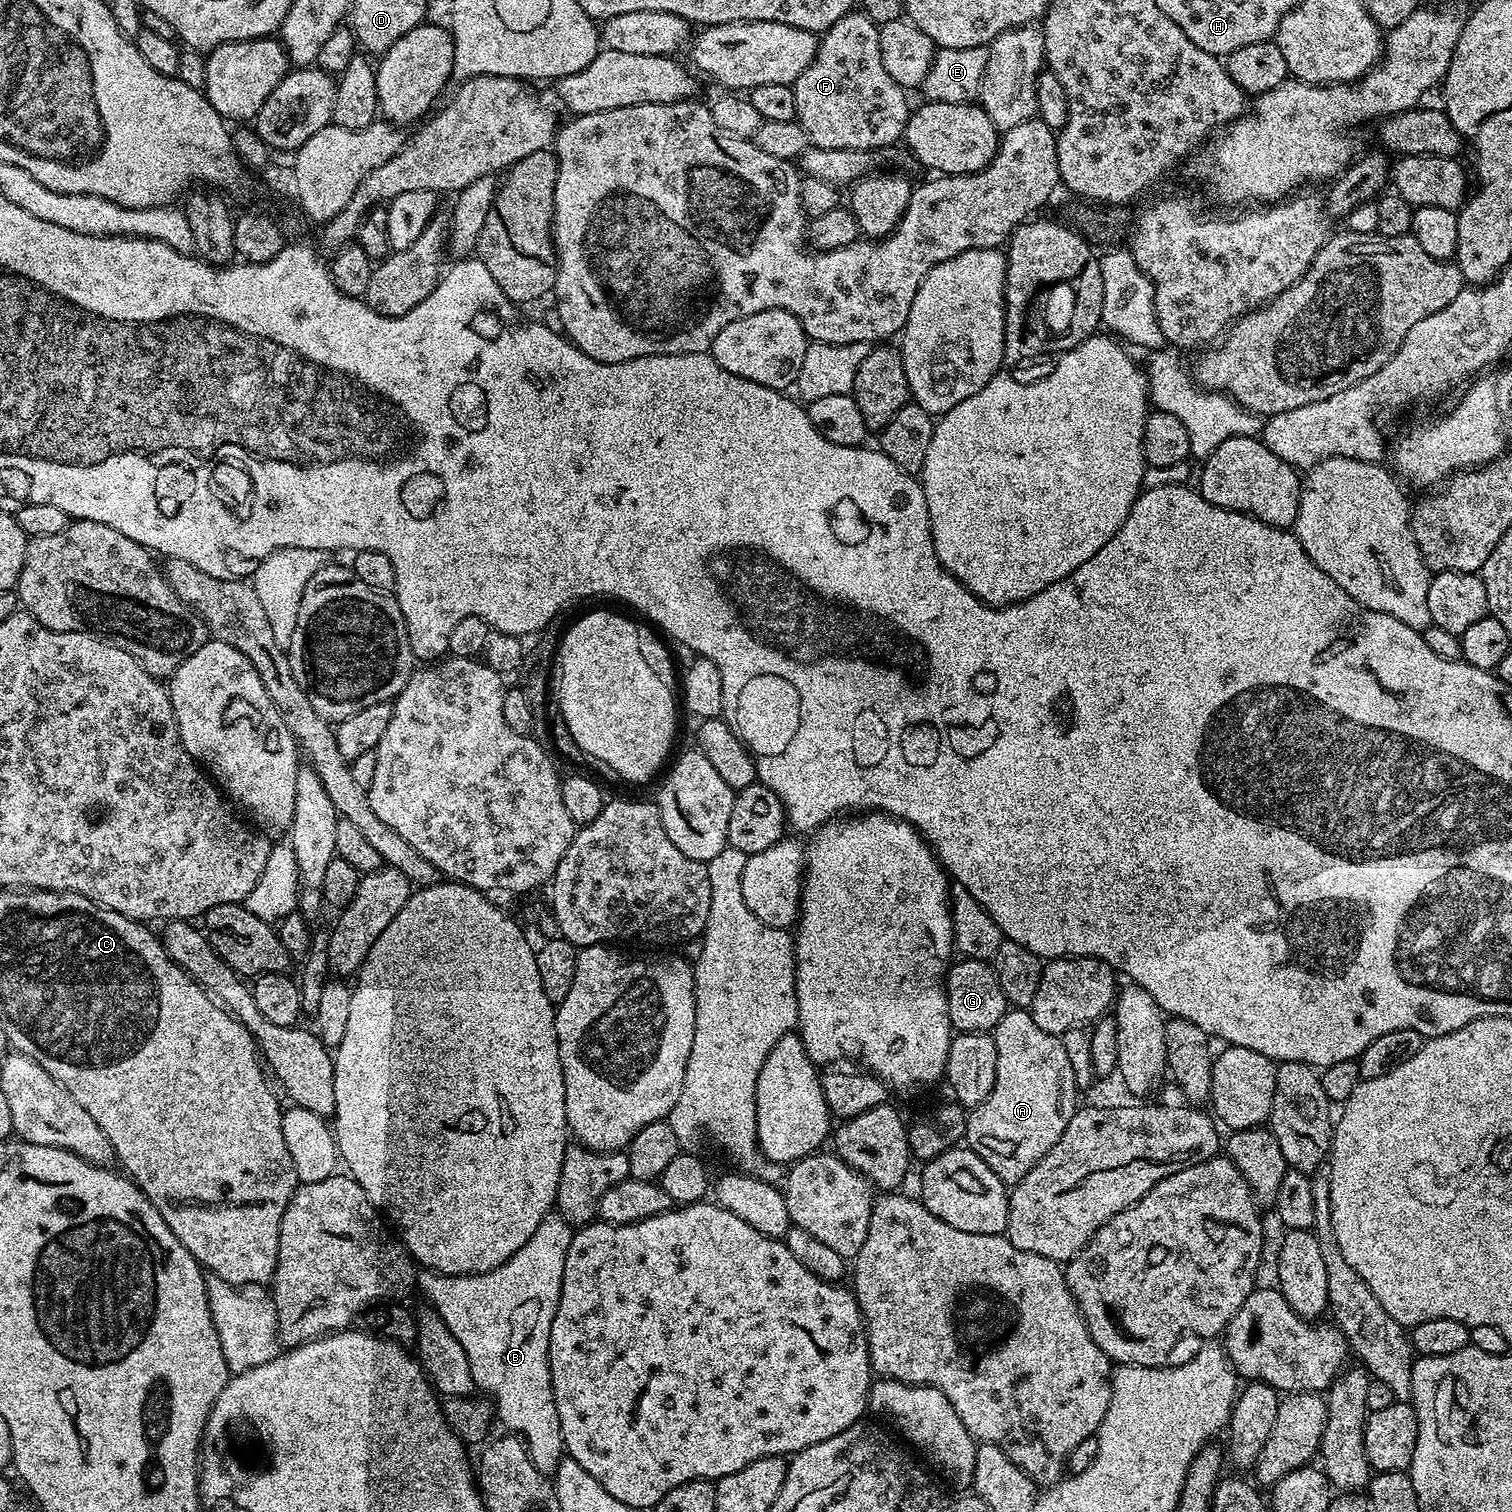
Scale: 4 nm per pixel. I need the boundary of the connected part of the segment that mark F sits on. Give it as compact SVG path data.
M853 10L828 28L819 42L814 62L802 70L792 90L796 120L806 130L809 141L815 147L826 149L872 151L893 147L903 137L912 112L908 108L907 91L894 82L883 65L879 27L863 11Z

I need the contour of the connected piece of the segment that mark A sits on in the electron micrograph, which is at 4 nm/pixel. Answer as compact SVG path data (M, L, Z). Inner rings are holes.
M1031 1011L1005 1012L994 1035L998 1050L998 1078L994 1078L994 1090L990 1098L967 1113L966 1144L978 1154L978 1158L982 1158L982 1162L986 1162L986 1166L990 1166L990 1170L994 1170L994 1174L998 1174L1005 1185L1014 1186L1052 1149L1054 1142L1062 1138L1078 1107L1078 1089L1063 1039L1040 1029L1038 1022L1034 1022Z

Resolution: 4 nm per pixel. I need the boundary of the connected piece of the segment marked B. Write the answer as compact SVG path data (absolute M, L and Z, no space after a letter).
M550 1214L538 1226L538 1230L530 1234L530 1242L526 1242L522 1250L515 1252L505 1264L494 1270L483 1272L481 1276L442 1276L439 1272L424 1270L418 1276L418 1288L420 1284L428 1299L425 1301L436 1309L442 1322L450 1326L450 1334L462 1342L462 1350L466 1350L466 1358L470 1362L473 1385L491 1399L499 1423L501 1420L509 1433L519 1436L527 1444L534 1466L545 1474L555 1473L566 1456L558 1410L552 1397L548 1347L550 1326L560 1301L566 1250L570 1250L573 1231L573 1225L567 1224L560 1215Z

